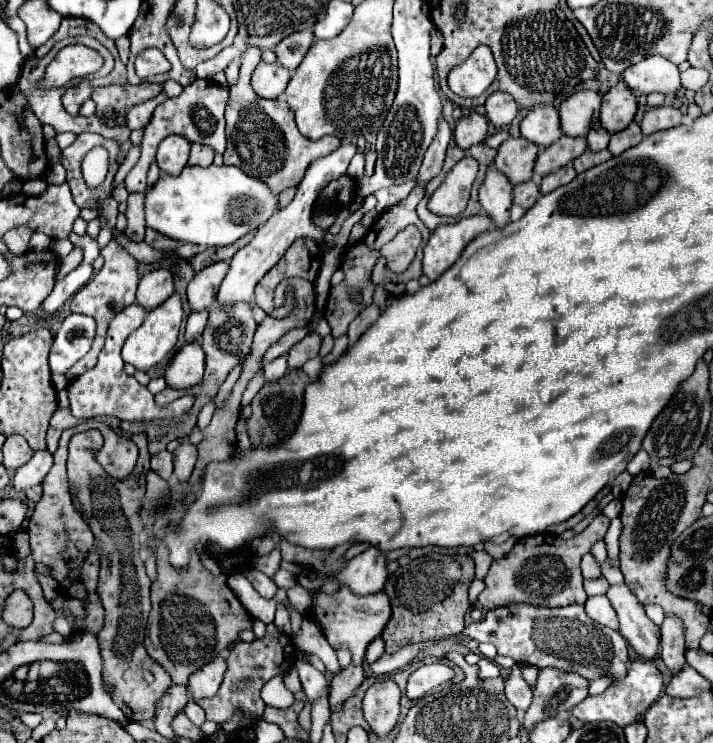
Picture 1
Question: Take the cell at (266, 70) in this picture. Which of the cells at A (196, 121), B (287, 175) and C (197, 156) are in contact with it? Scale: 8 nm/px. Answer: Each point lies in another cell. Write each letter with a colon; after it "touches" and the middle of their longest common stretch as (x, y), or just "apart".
A: apart
B: touches (255, 91)
C: apart

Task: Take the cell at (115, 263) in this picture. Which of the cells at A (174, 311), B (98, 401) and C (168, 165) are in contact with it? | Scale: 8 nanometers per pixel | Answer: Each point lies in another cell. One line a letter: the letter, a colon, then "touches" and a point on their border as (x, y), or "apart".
A: apart
B: touches (104, 342)
C: apart

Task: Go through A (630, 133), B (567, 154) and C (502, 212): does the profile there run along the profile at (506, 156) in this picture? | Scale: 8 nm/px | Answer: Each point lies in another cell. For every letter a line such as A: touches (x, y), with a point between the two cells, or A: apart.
A: apart
B: touches (534, 163)
C: touches (503, 175)

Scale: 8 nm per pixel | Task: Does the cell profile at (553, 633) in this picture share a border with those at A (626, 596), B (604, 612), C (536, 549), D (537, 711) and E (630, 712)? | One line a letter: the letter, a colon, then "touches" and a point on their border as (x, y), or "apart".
A: touches (623, 637)
B: touches (596, 621)
C: touches (535, 605)
D: touches (567, 671)
E: touches (625, 672)

